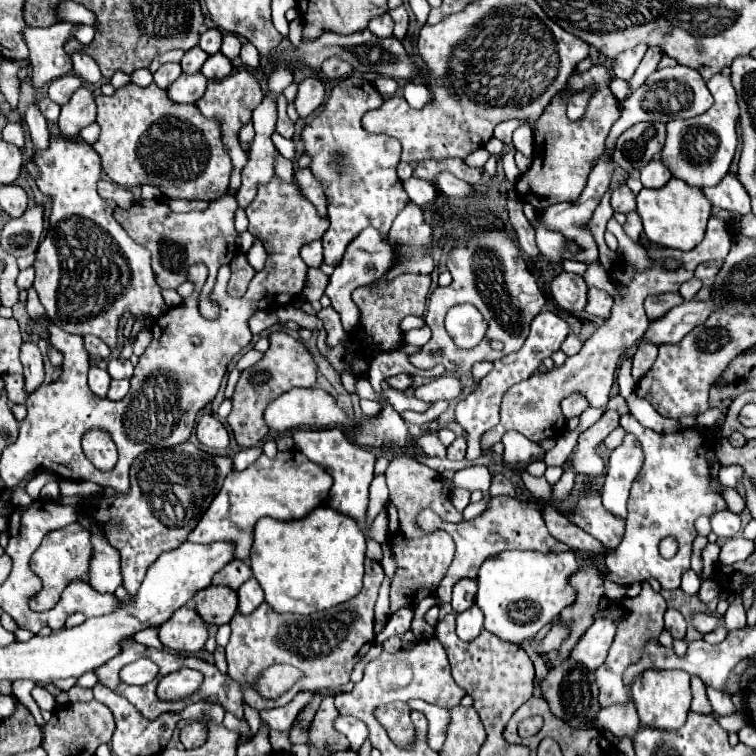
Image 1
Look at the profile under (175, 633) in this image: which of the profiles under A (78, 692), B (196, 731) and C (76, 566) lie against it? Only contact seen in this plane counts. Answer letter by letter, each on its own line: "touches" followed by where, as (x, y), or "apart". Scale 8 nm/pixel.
A: apart
B: apart
C: apart

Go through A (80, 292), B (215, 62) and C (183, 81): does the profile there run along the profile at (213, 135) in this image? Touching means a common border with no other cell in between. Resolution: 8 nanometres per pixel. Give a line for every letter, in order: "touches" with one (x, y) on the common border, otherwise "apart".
A: touches (98, 155)
B: apart
C: touches (178, 102)

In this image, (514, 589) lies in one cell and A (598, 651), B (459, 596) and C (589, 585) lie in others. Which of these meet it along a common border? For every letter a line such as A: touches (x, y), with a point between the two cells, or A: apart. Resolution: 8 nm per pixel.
A: apart
B: touches (476, 590)
C: touches (575, 590)

